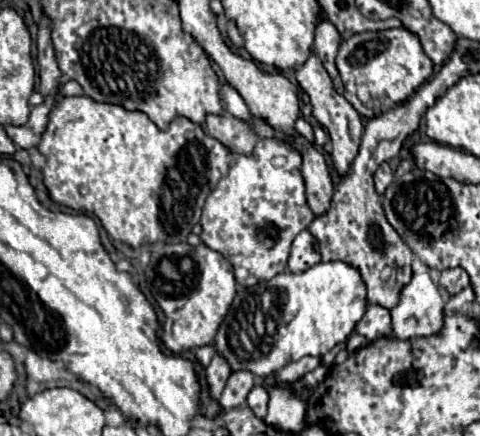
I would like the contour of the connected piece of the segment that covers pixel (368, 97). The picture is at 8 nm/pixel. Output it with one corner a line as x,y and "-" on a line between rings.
408,28
362,32
340,44
336,66
344,82
344,98
366,118
374,118
408,100
434,72
434,62
422,50
418,34

